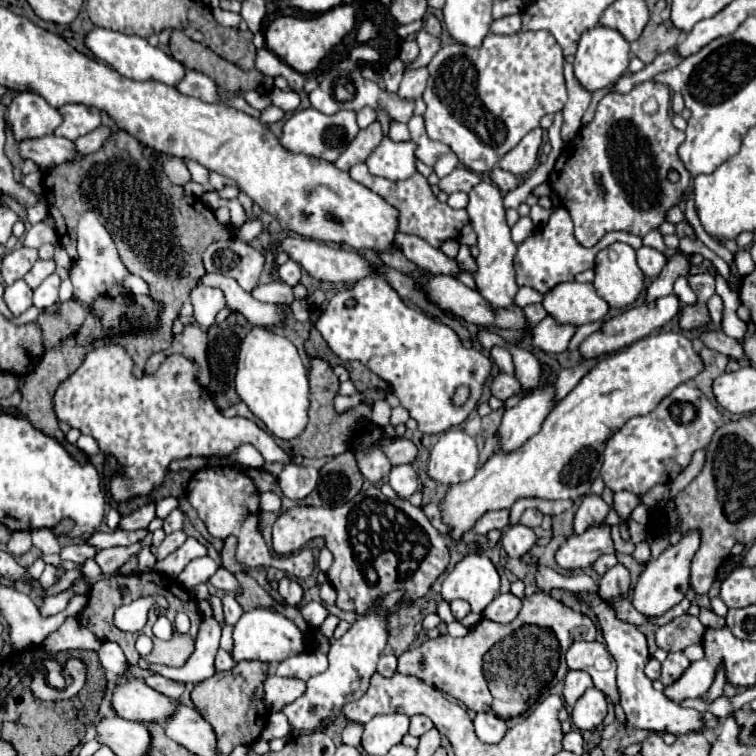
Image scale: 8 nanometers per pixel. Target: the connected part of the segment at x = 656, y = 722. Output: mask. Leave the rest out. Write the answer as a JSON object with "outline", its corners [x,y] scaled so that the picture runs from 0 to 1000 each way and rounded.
{"outline":[[[765,783],[762,791],[767,796],[772,796],[786,810],[786,815],[791,815],[791,825],[796,831],[802,857],[817,878],[817,915],[820,915],[820,934],[823,934],[825,947],[828,947],[828,958],[841,960],[847,966],[886,968],[886,971],[894,971],[894,974],[926,966],[929,963],[926,942],[915,939],[915,937],[905,937],[905,934],[884,926],[876,915],[865,913],[862,899],[852,892],[852,881],[860,873],[854,841],[839,825],[823,823],[815,815],[815,810],[810,807],[810,802],[791,783]]]}

